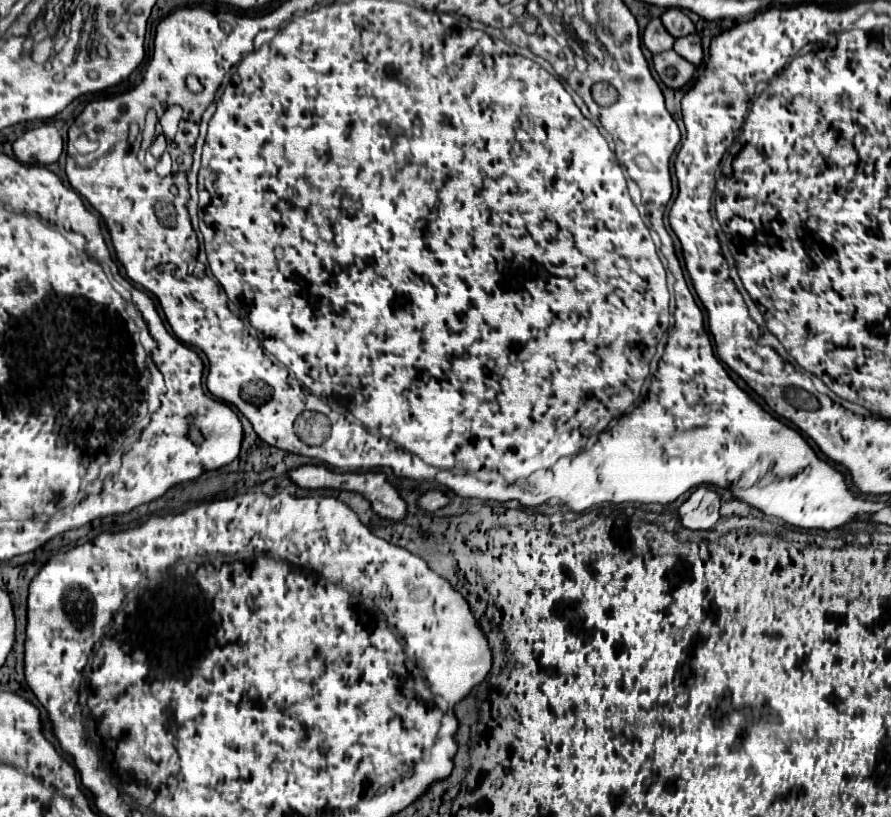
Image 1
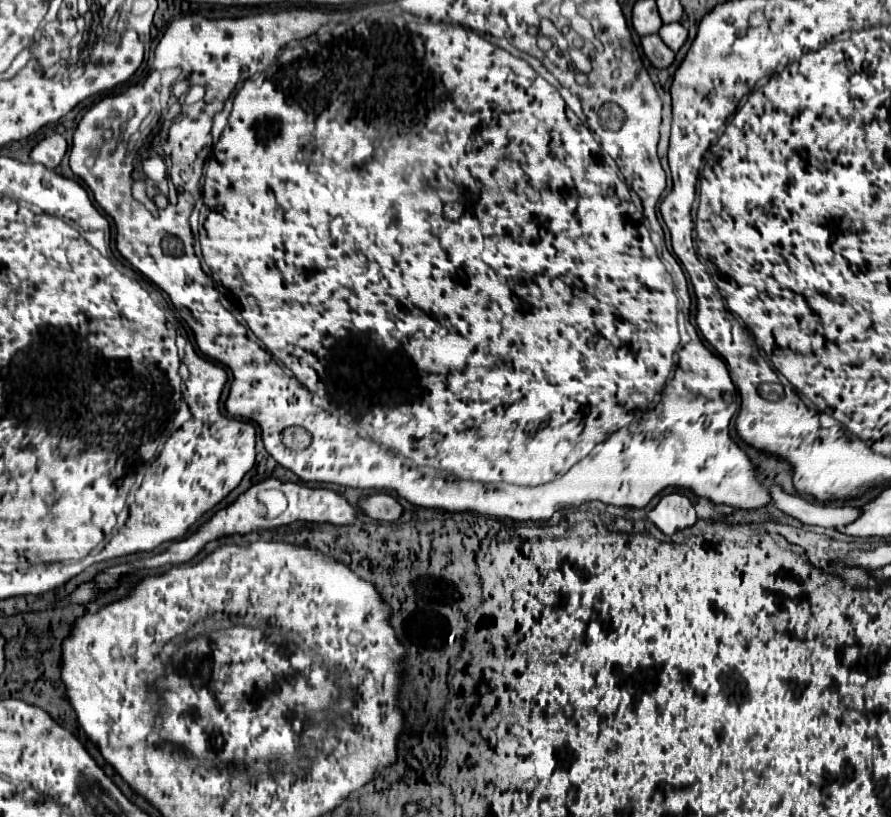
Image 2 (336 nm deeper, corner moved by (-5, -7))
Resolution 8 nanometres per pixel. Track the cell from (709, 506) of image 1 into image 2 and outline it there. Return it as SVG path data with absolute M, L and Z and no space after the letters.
M669 493L661 497L657 507L647 515L651 523L655 523L665 535L673 535L681 529L693 527L697 523L697 513L689 497L681 493Z

